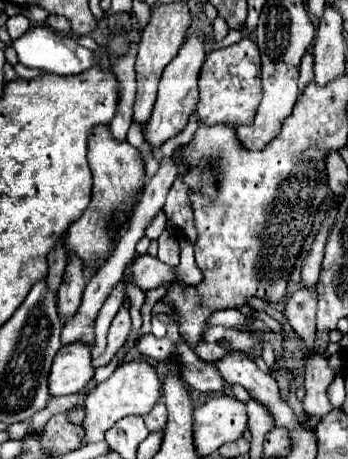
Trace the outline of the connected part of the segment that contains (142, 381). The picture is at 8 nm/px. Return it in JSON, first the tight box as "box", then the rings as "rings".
{"box":[82,361,160,443],"rings":[[[130,361],[130,363],[122,363],[120,367],[116,367],[114,375],[110,379],[106,379],[104,383],[100,383],[88,397],[86,397],[86,417],[82,421],[84,427],[84,439],[82,443],[96,443],[104,439],[104,433],[122,417],[128,415],[146,415],[160,399],[160,381],[158,375],[154,371],[152,365],[148,365],[146,361]]]}

